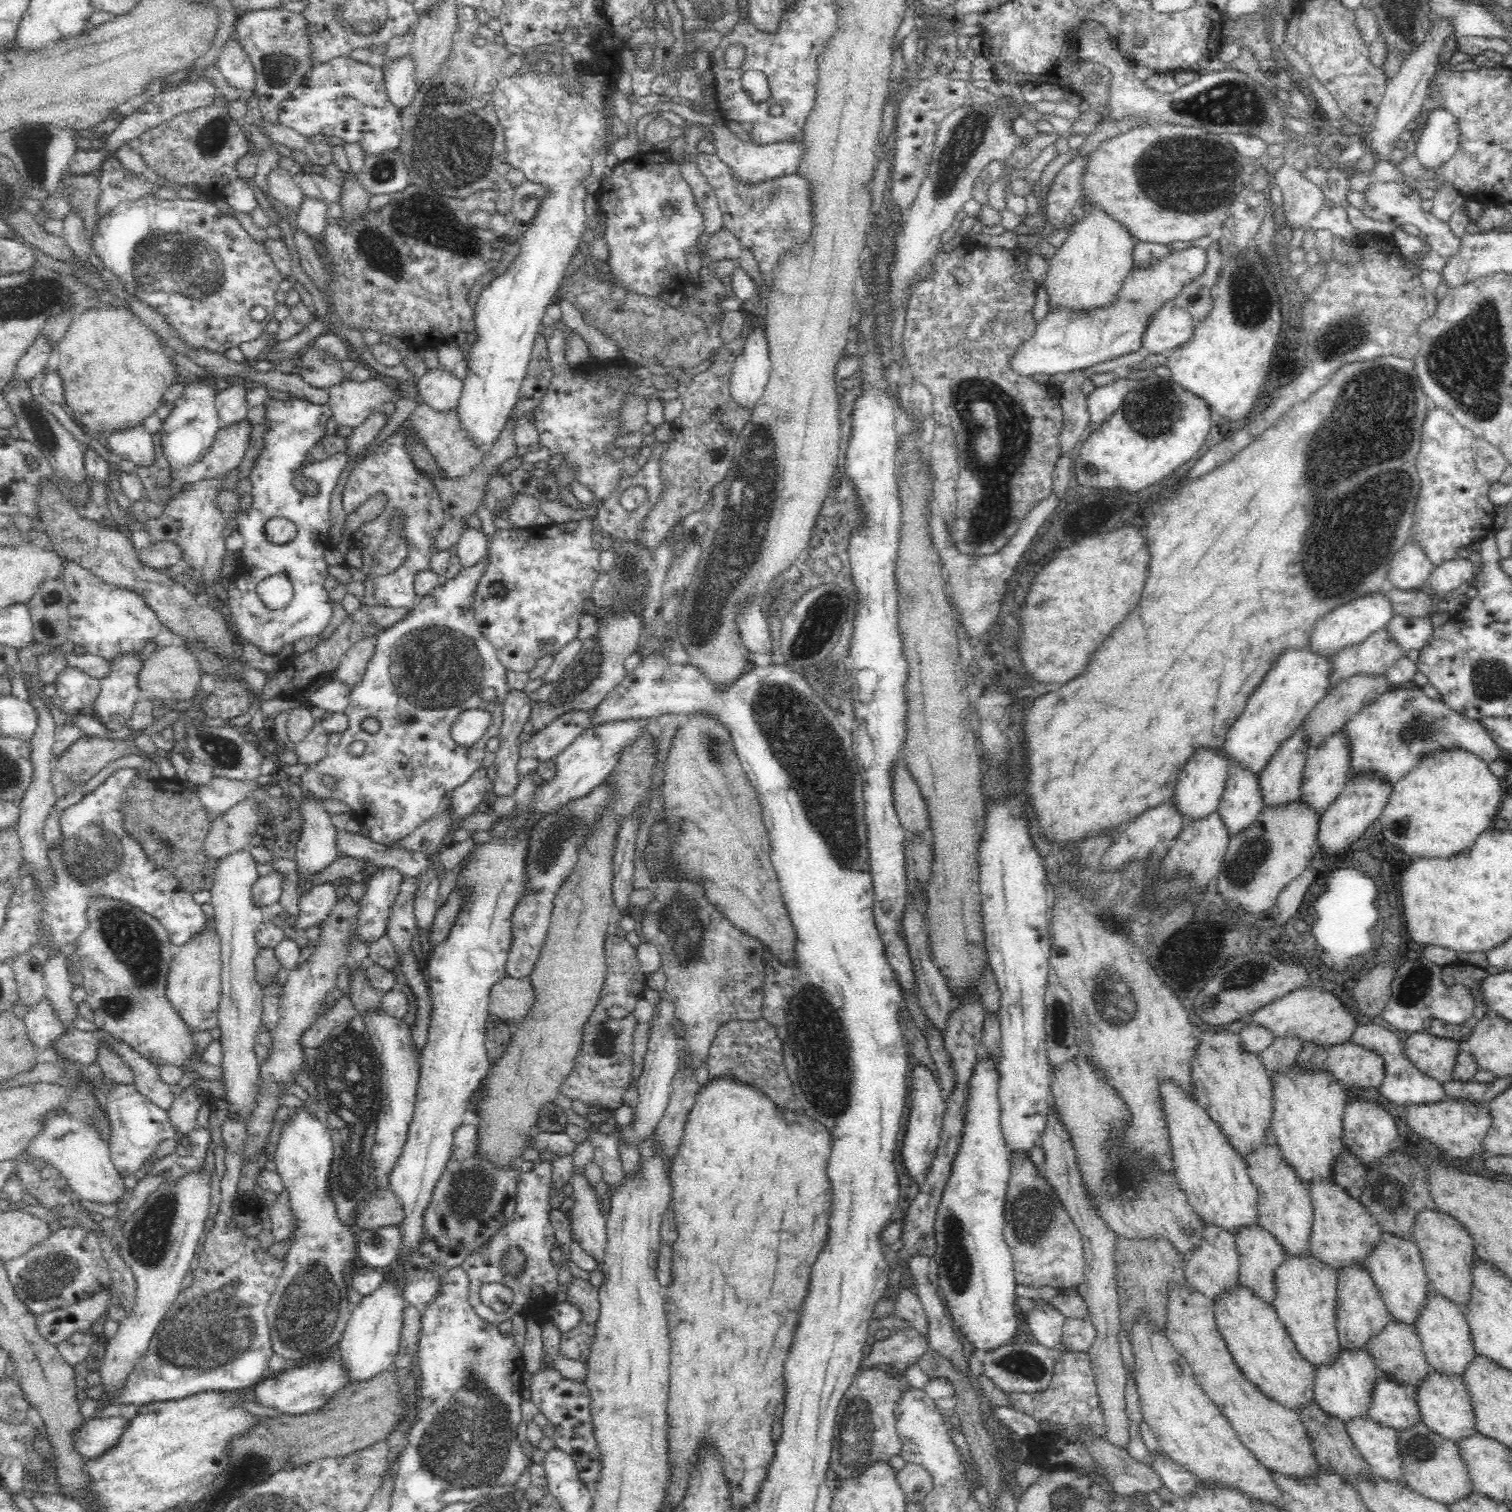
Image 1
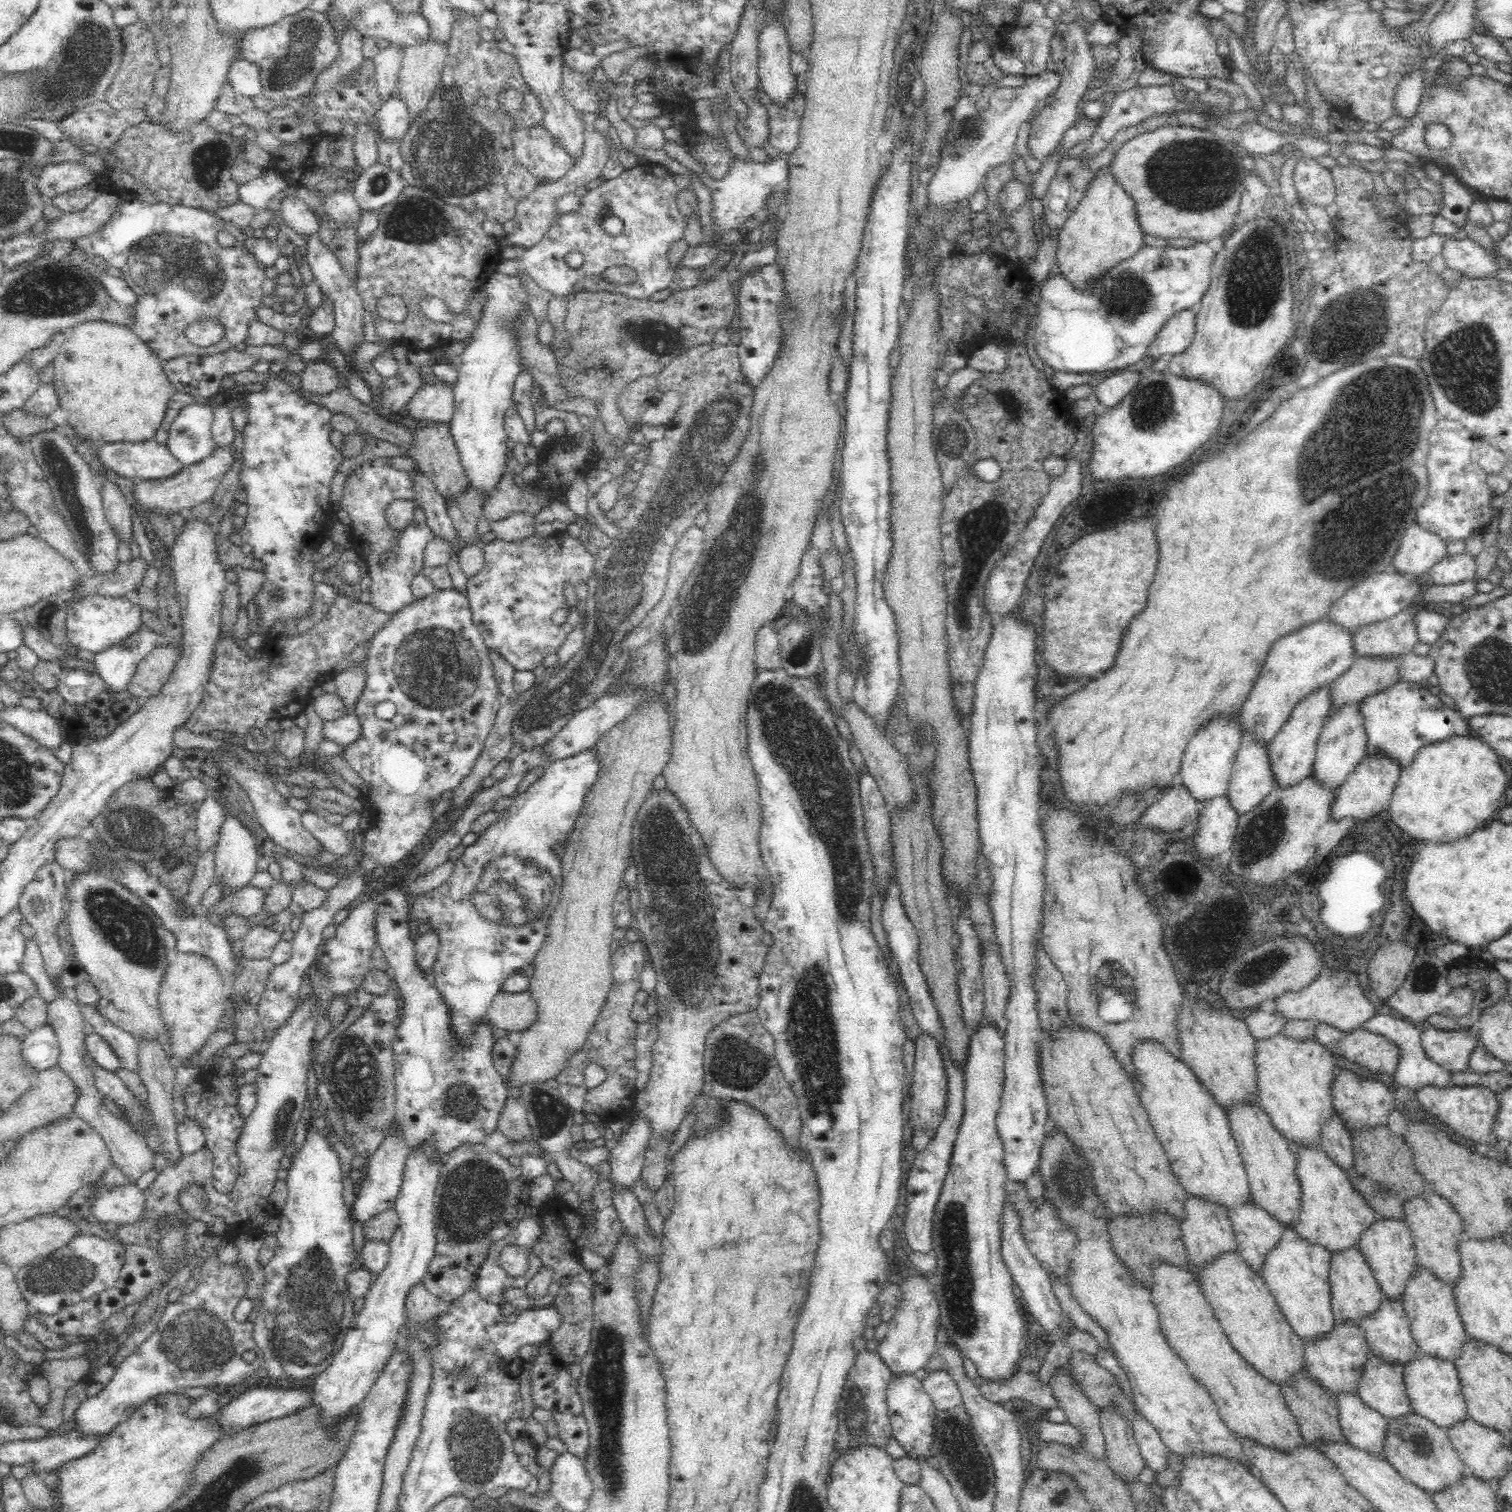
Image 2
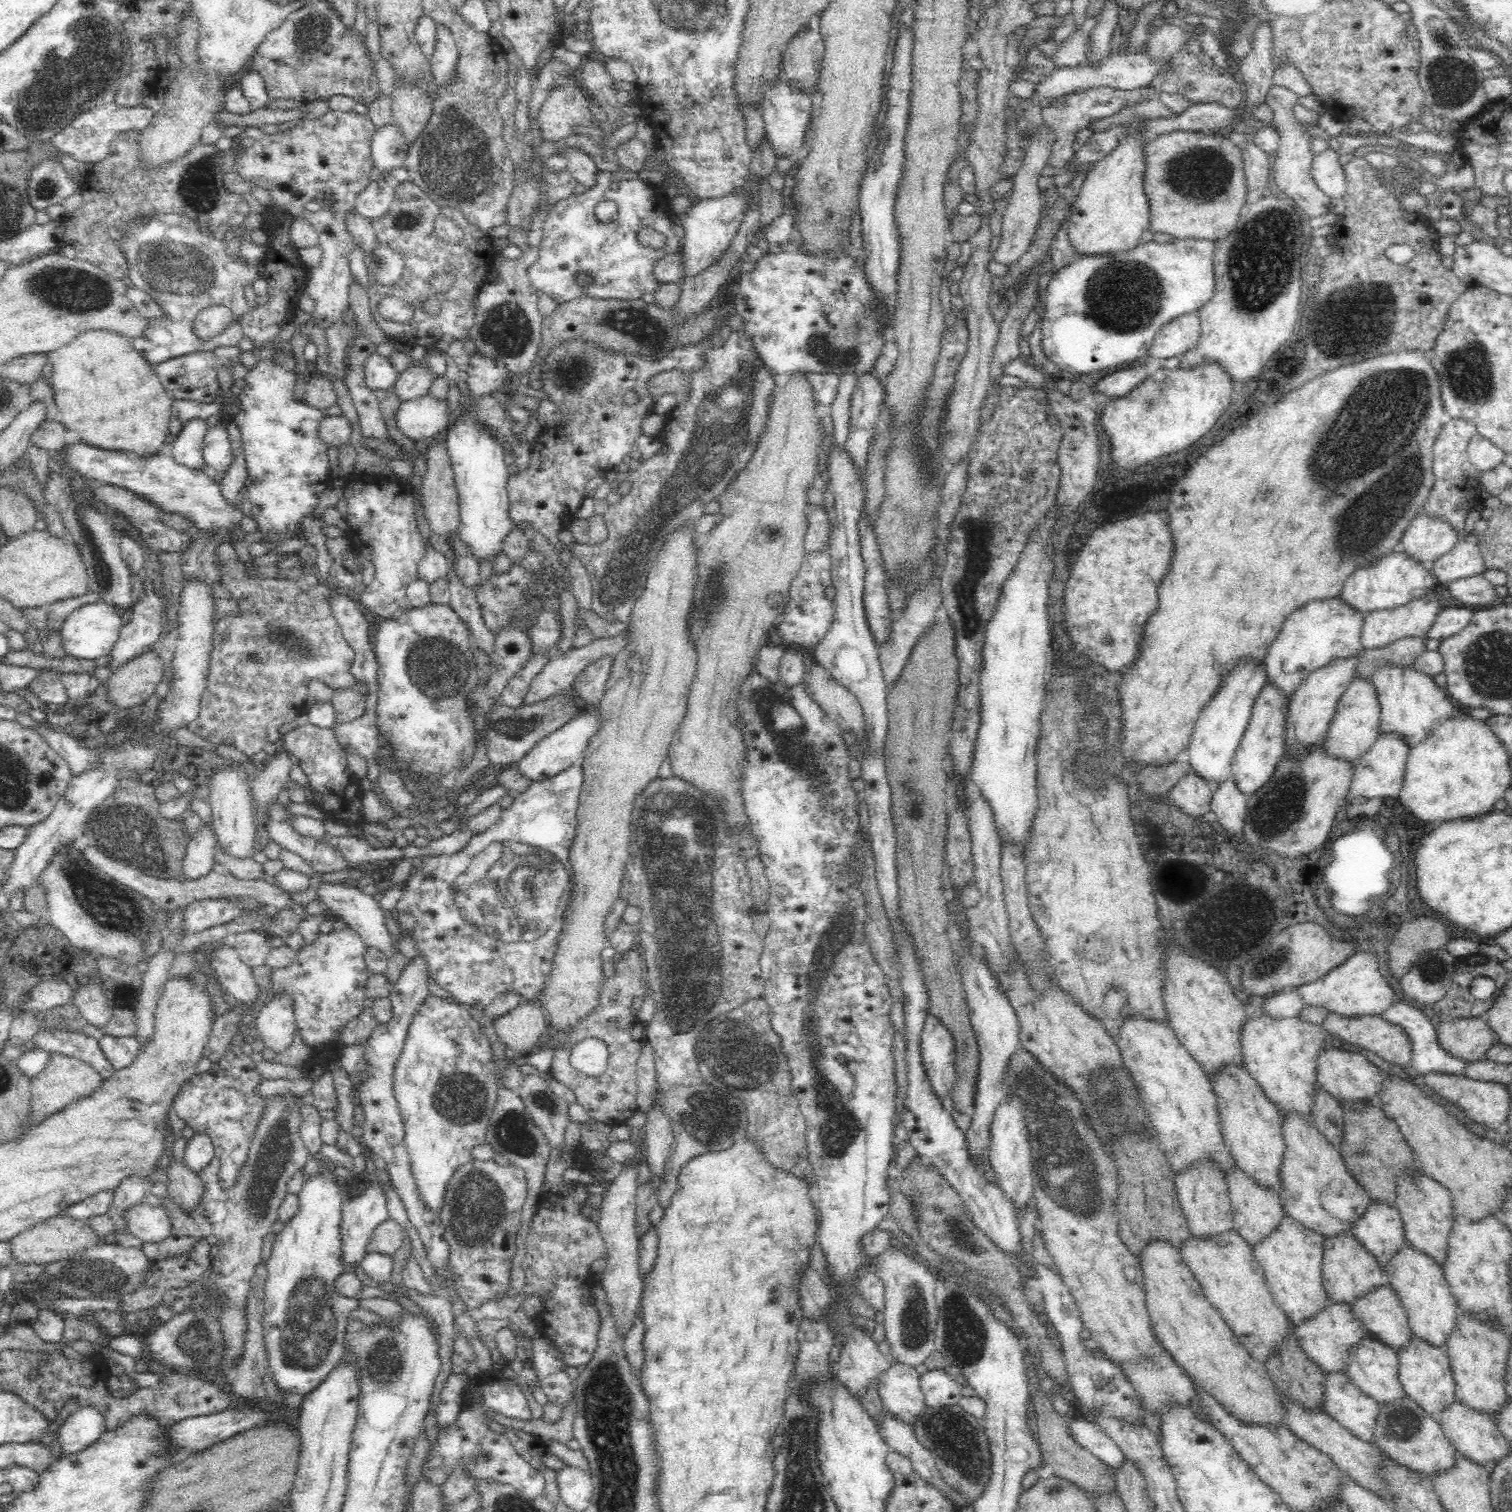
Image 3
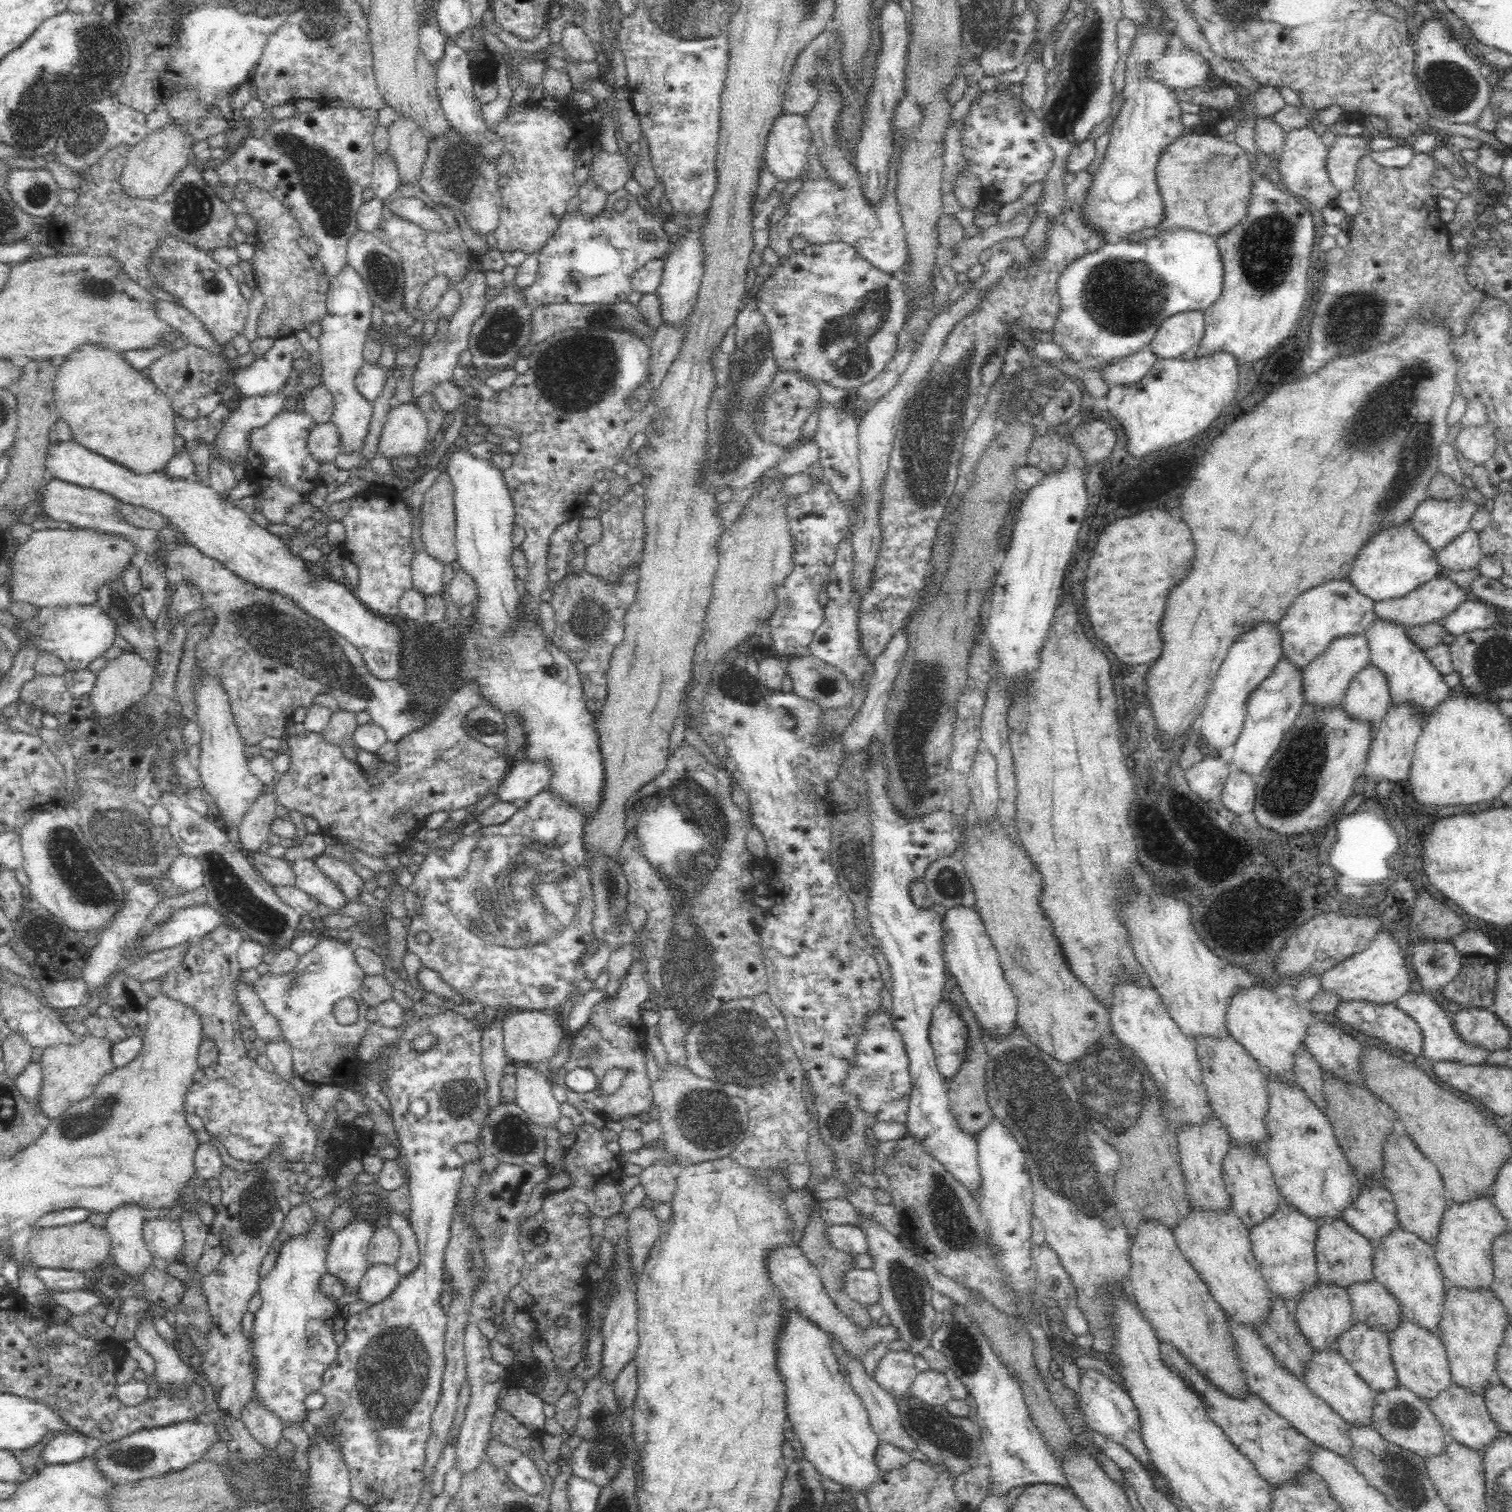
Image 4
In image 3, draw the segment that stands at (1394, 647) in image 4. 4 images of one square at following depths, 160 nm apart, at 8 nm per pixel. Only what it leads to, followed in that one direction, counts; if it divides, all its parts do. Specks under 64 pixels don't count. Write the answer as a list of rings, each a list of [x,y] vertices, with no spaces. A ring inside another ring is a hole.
[[[1384,661],[1375,666],[1371,680],[1378,691],[1378,701],[1382,705],[1381,734],[1400,732],[1408,739],[1410,748],[1430,734],[1430,729],[1438,719],[1449,717],[1458,707],[1434,682],[1430,673],[1420,671],[1413,663],[1403,665],[1394,661]]]

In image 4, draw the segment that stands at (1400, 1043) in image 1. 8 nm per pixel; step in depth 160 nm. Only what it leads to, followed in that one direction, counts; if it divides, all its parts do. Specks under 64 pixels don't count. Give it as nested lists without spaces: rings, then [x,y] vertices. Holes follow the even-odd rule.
[[[1420,990],[1420,992],[1408,992],[1400,999],[1396,999],[1398,1007],[1408,1015],[1412,1016],[1424,1033],[1424,1046],[1422,1055],[1431,1062],[1438,1060],[1458,1061],[1461,1064],[1482,1064],[1491,1054],[1491,1051],[1485,1046],[1474,1044],[1467,1041],[1458,1033],[1454,1025],[1453,1015],[1440,1004],[1440,1000],[1435,998],[1434,992]]]

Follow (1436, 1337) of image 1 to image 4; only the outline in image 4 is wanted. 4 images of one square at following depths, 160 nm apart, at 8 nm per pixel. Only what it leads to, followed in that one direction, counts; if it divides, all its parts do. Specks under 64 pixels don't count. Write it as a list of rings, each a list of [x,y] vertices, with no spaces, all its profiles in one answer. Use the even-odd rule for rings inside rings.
[[[1397,1224],[1373,1243],[1372,1274],[1394,1295],[1401,1313],[1437,1334],[1445,1276],[1437,1263],[1434,1249],[1421,1236]]]

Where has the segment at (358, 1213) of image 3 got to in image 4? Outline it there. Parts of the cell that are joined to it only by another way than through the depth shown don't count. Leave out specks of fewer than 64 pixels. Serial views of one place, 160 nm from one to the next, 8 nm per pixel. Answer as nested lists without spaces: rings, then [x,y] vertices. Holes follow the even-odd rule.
[[[352,1219],[341,1230],[335,1232],[327,1246],[325,1267],[343,1286],[344,1300],[357,1292],[369,1266],[366,1248],[374,1234],[374,1223]]]

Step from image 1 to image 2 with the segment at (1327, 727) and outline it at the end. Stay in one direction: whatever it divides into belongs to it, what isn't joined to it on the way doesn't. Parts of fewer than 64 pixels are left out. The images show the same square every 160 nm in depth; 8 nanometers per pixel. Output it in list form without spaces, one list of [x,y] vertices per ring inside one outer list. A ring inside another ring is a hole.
[[[1358,655],[1354,664],[1330,683],[1334,709],[1344,703],[1361,700],[1400,681],[1400,655]]]

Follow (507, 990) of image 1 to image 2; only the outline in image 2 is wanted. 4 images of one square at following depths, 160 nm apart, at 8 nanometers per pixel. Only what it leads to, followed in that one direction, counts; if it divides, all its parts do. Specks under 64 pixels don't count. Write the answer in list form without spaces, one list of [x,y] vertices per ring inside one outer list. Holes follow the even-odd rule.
[[[529,991],[520,995],[504,995],[499,992],[484,1016],[484,1020],[490,1023],[497,1034],[504,1035],[526,1032],[537,1018],[538,1005]]]

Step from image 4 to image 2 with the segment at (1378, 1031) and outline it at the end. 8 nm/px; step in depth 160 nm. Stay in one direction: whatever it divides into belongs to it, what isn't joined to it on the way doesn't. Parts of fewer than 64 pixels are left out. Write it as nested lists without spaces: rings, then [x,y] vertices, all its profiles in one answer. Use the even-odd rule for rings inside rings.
[[[1319,1022],[1315,1030],[1315,1037],[1320,1043],[1325,1044],[1335,1057],[1340,1056],[1373,1073],[1392,1075],[1397,1070],[1402,1059],[1402,1048],[1398,1043],[1394,1043],[1394,1040],[1390,1039],[1390,1037],[1370,1030],[1366,1025],[1349,1031],[1342,1031],[1330,1024]]]

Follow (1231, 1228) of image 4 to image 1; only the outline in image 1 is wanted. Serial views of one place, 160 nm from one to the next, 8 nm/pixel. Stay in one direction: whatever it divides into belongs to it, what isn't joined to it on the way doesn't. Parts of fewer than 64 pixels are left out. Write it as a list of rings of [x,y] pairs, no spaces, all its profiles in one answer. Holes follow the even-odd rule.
[[[1238,1280],[1214,1298],[1213,1307],[1218,1330],[1250,1382],[1258,1385],[1273,1400],[1292,1409],[1315,1400],[1314,1364],[1298,1350],[1272,1303]]]

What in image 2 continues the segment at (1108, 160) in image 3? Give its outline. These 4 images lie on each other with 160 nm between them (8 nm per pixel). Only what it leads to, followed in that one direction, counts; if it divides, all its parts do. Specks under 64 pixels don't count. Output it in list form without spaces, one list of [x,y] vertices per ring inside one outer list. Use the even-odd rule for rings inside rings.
[[[1112,171],[1091,180],[1058,234],[1055,261],[1066,279],[1082,287],[1086,280],[1106,272],[1114,264],[1130,258],[1146,243],[1138,218],[1136,201]]]

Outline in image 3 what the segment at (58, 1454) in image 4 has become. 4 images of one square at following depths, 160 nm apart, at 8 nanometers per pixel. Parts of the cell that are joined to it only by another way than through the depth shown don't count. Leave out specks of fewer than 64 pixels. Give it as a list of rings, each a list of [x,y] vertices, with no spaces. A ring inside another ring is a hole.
[[[92,1408],[78,1409],[60,1426],[56,1434],[56,1442],[60,1444],[62,1455],[74,1455],[90,1447],[96,1440],[99,1440],[104,1434],[103,1419],[98,1415],[98,1411]]]

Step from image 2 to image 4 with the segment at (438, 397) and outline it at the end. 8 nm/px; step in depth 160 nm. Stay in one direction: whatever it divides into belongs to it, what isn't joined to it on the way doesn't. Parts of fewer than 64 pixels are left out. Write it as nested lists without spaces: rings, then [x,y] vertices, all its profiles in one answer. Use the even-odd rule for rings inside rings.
[[[421,402],[394,403],[380,432],[376,454],[388,463],[402,456],[418,456],[427,442],[427,425]]]

